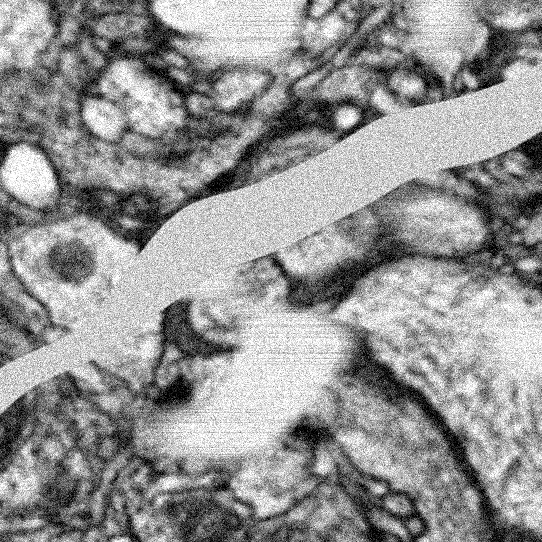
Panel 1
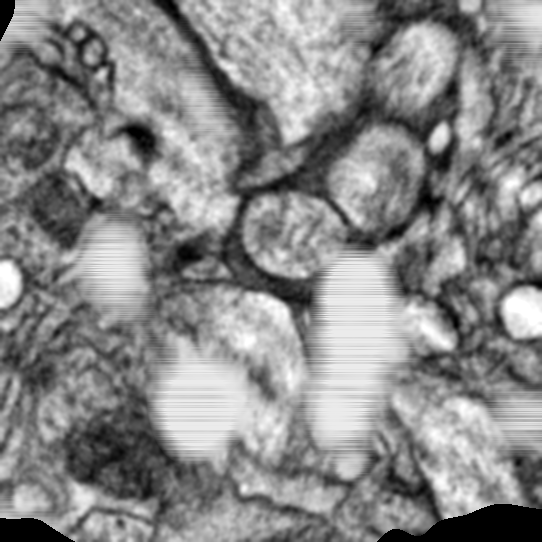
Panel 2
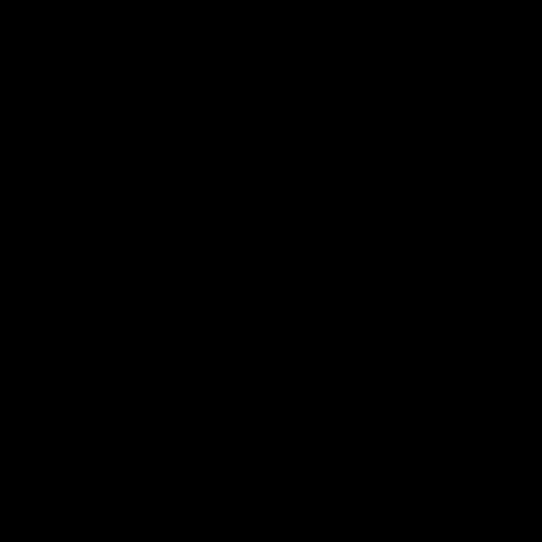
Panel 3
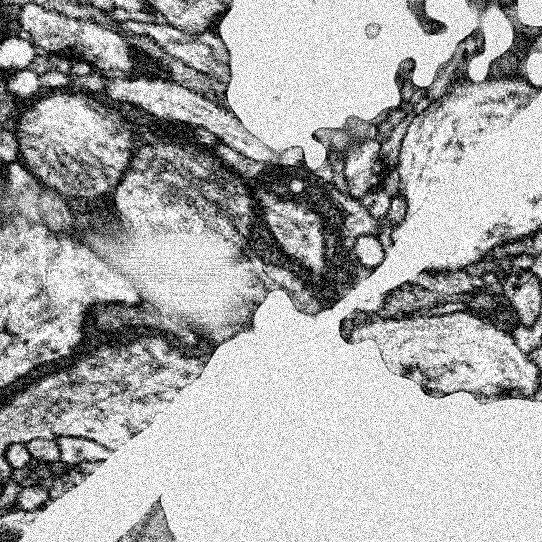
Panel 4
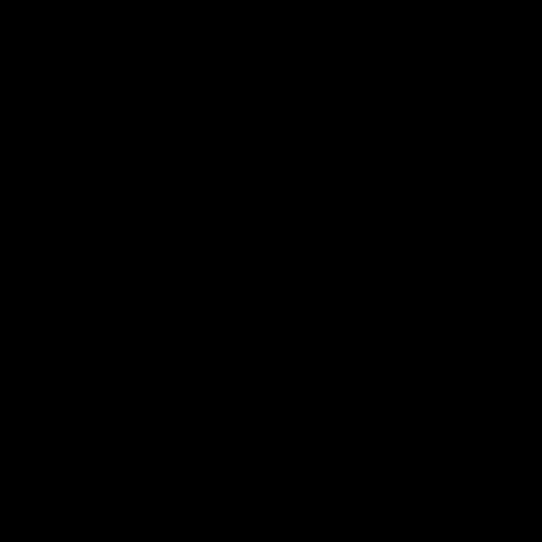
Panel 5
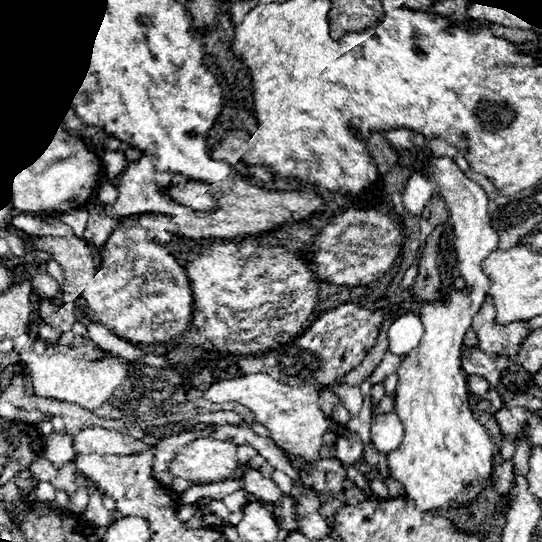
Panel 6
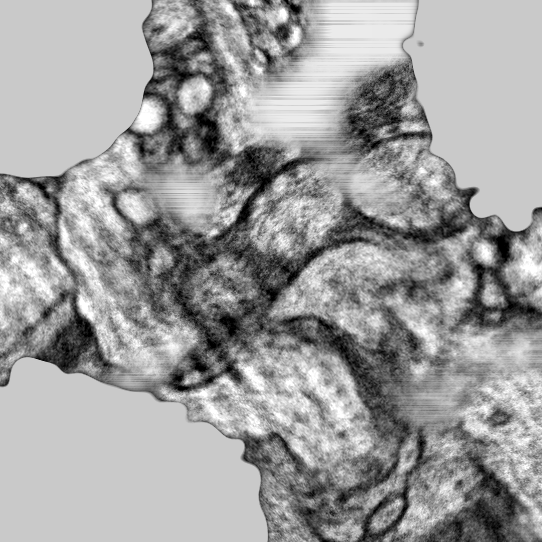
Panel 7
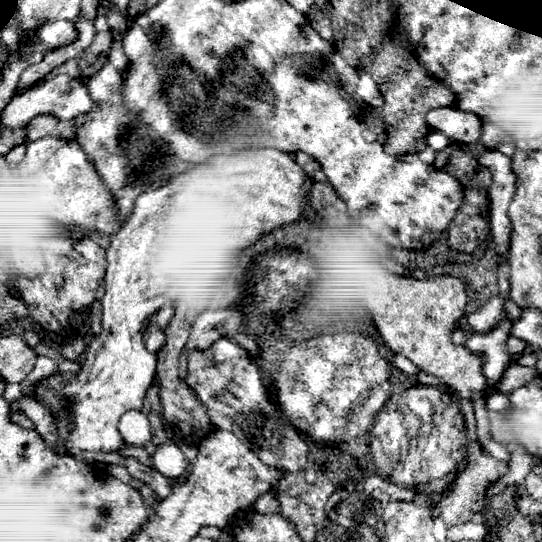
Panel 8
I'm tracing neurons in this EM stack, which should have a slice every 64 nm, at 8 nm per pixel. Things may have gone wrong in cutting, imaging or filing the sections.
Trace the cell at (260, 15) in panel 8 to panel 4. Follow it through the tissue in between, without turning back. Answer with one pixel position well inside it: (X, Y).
(127, 390)

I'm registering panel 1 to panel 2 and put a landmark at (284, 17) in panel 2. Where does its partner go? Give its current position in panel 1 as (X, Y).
(475, 326)

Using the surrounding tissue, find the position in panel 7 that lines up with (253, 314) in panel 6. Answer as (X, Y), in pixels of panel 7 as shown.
(293, 197)

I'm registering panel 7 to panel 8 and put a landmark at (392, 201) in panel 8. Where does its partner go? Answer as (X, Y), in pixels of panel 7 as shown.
(296, 390)

